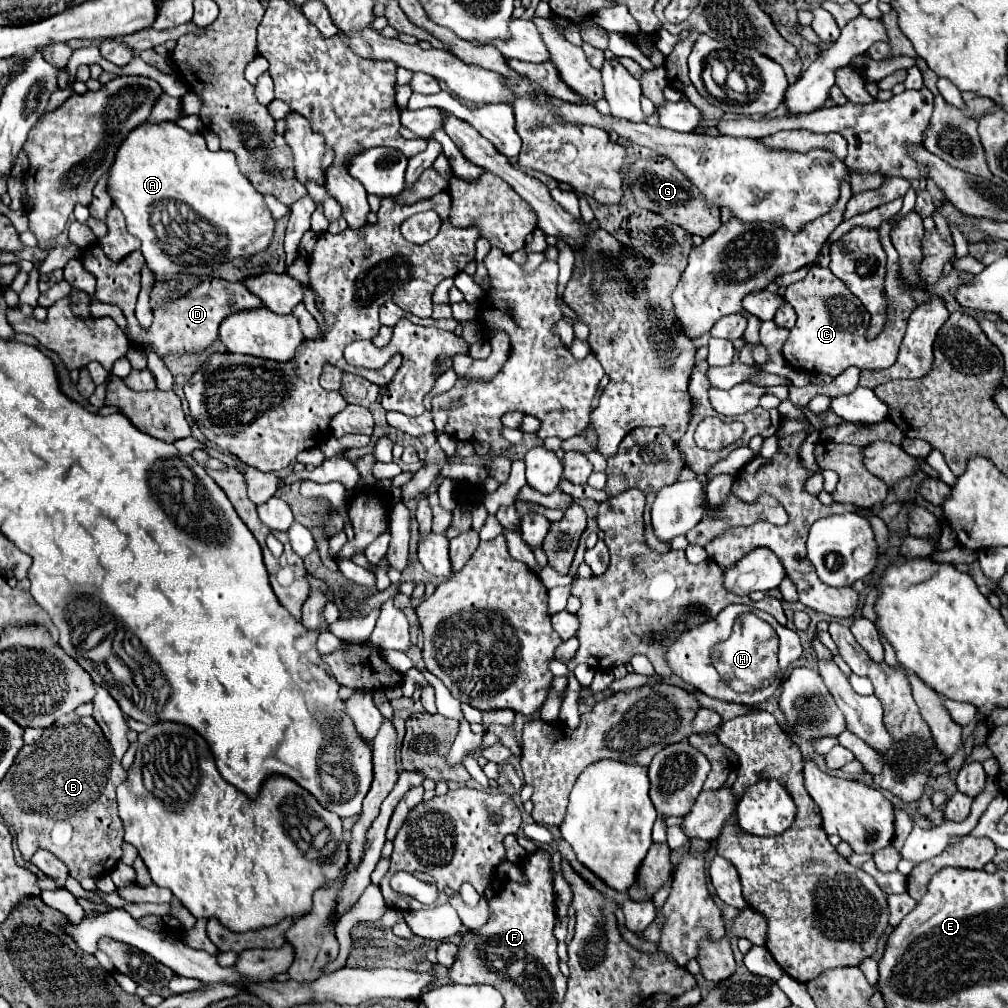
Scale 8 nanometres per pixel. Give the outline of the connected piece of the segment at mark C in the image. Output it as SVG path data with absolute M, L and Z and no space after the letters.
M884 221L878 227L880 243L888 255L886 265L886 281L884 281L884 295L888 301L888 317L884 323L884 329L880 337L868 341L866 339L866 309L852 297L852 291L844 281L840 281L828 267L812 267L808 275L802 281L796 281L786 287L784 297L794 305L794 311L798 315L794 331L790 331L790 337L784 345L784 359L792 369L802 371L814 371L814 373L826 373L830 377L840 375L850 365L856 365L858 369L886 369L892 367L898 355L898 347L902 343L902 337L906 333L906 323L912 313L912 309L924 301L928 301L928 293L918 287L916 291L904 287L898 281L898 253L890 241L890 223Z

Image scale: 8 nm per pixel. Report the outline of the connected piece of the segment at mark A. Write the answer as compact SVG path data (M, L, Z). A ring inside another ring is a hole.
M146 121L128 133L108 171L108 193L114 205L124 213L128 231L142 241L140 251L156 279L170 279L174 273L196 277L212 275L220 263L266 249L274 233L272 213L264 205L262 195L240 173L234 155L210 151L202 133L188 133L174 121Z

